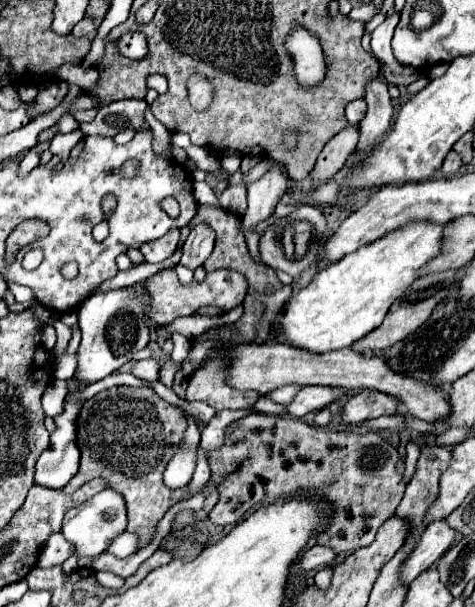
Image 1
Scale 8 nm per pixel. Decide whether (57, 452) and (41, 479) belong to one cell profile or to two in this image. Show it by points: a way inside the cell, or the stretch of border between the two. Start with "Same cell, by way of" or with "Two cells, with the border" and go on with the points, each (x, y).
Same cell, by way of (47, 466)

